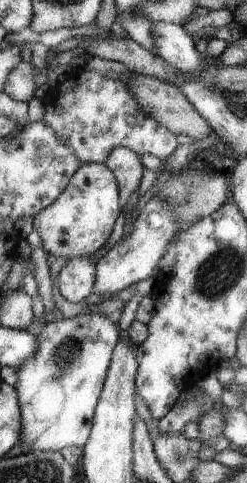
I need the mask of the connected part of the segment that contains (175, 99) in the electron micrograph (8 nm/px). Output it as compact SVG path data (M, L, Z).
M137 75L130 79L129 77L123 77L123 80L131 88L133 96L136 97L136 101L140 103L145 113L151 115L153 119L164 127L168 127L170 131L173 131L173 134L193 136L198 143L207 134L213 132L208 119L196 110L196 107L192 105L191 100L179 86L147 75Z

